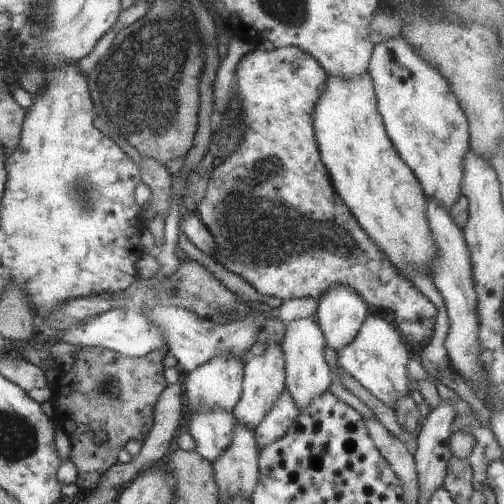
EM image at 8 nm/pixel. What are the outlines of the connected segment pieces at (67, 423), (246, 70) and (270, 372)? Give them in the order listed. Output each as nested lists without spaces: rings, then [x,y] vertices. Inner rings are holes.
[[[85,347],[76,349],[75,365],[70,370],[64,371],[64,378],[59,377],[51,387],[54,394],[50,399],[55,406],[55,423],[59,430],[70,440],[70,460],[78,469],[76,486],[79,489],[94,490],[100,482],[100,478],[113,464],[118,463],[120,450],[124,449],[129,440],[142,441],[146,434],[152,430],[154,424],[154,406],[158,402],[158,396],[169,384],[164,378],[164,358],[168,350],[154,350],[143,357],[127,357],[118,352],[102,347]],[[96,432],[108,433],[105,444],[96,444],[94,434]]]
[[[295,46],[276,47],[274,50],[262,51],[254,50],[248,52],[240,62],[238,62],[236,68],[236,86],[238,86],[238,98],[240,98],[240,106],[242,106],[242,118],[244,118],[244,132],[242,132],[242,140],[238,144],[238,148],[234,150],[234,154],[228,156],[228,160],[221,160],[216,168],[213,168],[210,178],[207,184],[207,190],[204,192],[204,199],[202,204],[198,205],[194,211],[201,218],[201,221],[205,224],[206,228],[210,230],[212,234],[213,244],[216,244],[216,258],[215,261],[219,262],[226,268],[240,276],[244,282],[248,282],[250,286],[253,286],[260,294],[266,296],[276,296],[276,298],[282,298],[282,300],[290,300],[295,298],[315,298],[317,301],[326,294],[332,286],[348,286],[350,290],[354,290],[364,302],[366,306],[374,306],[377,308],[392,310],[396,317],[397,326],[396,329],[404,336],[412,336],[412,346],[414,351],[420,351],[427,344],[428,340],[434,334],[434,323],[437,314],[437,309],[434,303],[432,303],[422,292],[414,287],[413,283],[402,276],[394,266],[392,262],[388,262],[386,254],[372,242],[372,238],[358,226],[356,218],[348,207],[342,202],[342,198],[336,194],[333,184],[329,179],[327,168],[324,166],[320,156],[320,150],[318,148],[318,142],[316,142],[316,136],[314,134],[314,106],[316,102],[322,98],[324,94],[324,88],[326,88],[326,80],[328,76],[325,70],[318,64],[315,58],[312,58],[310,54],[296,48]]]
[[[280,343],[268,344],[265,347],[264,354],[250,355],[244,363],[241,397],[233,410],[234,418],[240,426],[248,426],[250,430],[254,430],[264,420],[264,416],[272,410],[280,394],[286,389],[285,360]]]

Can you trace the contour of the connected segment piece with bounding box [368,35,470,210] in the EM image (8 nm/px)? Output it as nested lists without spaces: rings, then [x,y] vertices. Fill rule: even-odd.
[[[402,35],[373,46],[368,70],[388,138],[420,181],[425,197],[450,210],[460,198],[464,158],[470,150],[468,119],[452,88]]]

